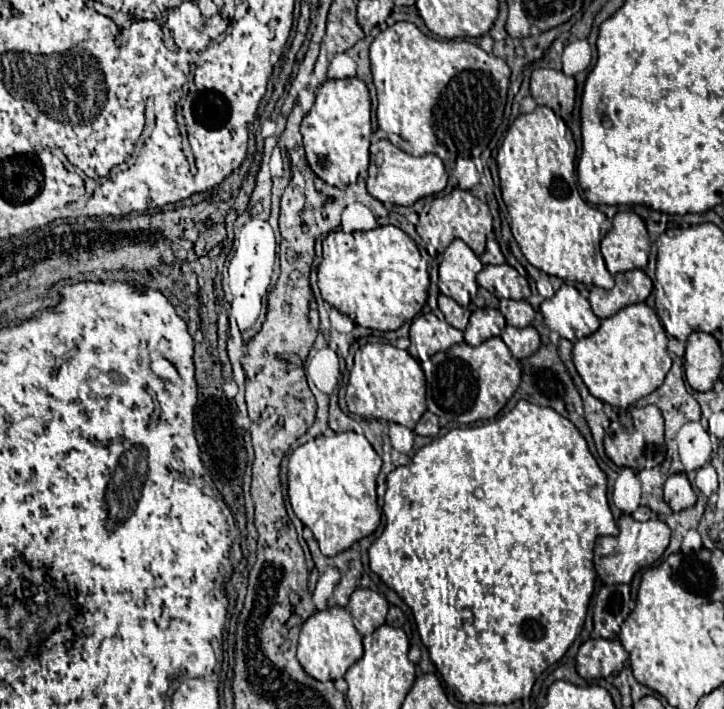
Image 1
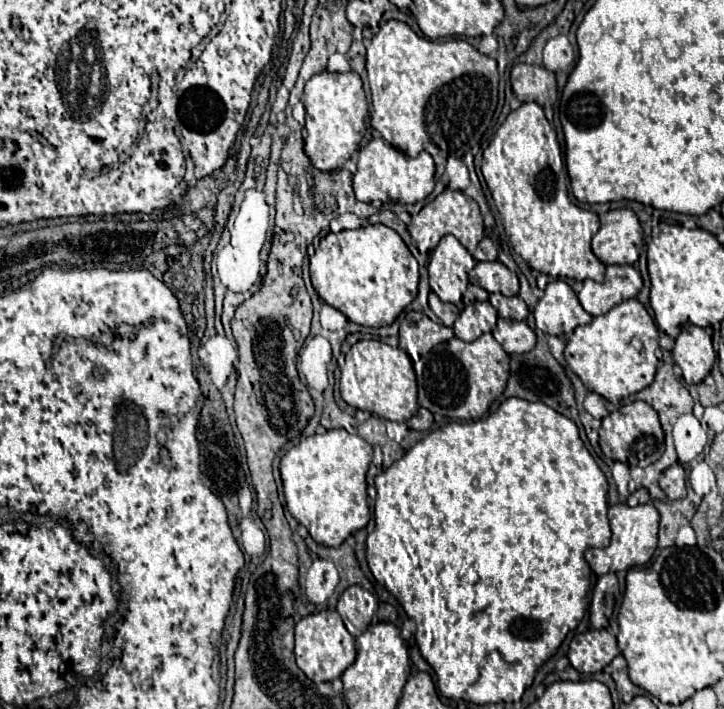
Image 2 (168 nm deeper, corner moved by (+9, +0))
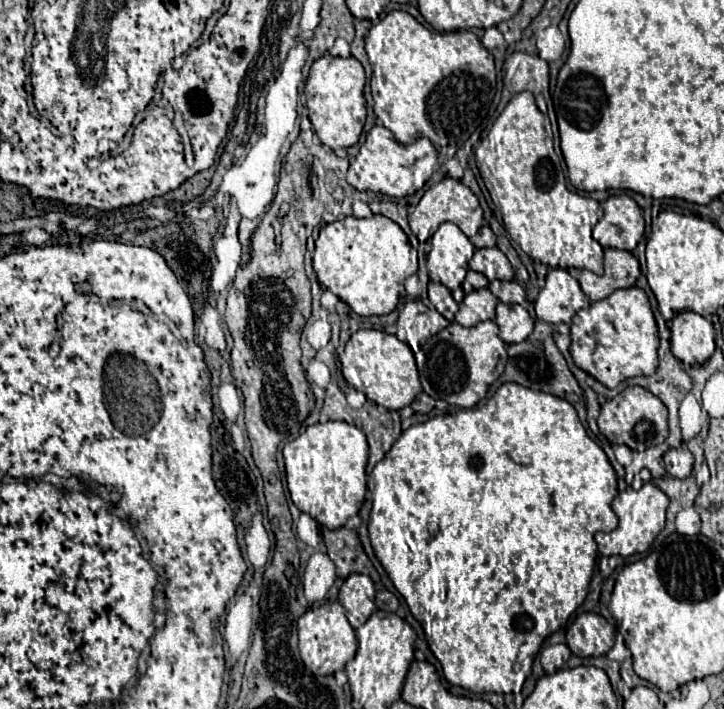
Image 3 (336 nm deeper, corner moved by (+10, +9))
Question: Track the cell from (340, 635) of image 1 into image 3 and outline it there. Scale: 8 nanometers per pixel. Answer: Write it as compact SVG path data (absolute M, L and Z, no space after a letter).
M330 601L318 607L310 607L298 619L298 649L304 665L314 675L332 675L338 669L344 669L344 665L354 659L358 649L358 639L344 615L344 607L340 603L330 603Z

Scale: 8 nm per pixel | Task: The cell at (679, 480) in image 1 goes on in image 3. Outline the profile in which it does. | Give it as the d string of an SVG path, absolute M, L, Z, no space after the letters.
M678 447L672 449L664 455L664 467L666 473L676 477L676 479L686 479L692 473L692 465L694 465L694 457L686 447Z

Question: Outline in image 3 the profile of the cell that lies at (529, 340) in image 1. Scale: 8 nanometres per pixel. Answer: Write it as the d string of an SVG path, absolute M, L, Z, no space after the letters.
M498 303L496 323L500 327L500 337L506 343L522 343L534 329L534 321L530 319L528 311L520 305Z

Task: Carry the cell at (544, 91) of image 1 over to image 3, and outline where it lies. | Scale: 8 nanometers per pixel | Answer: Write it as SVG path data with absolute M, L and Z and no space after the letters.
M512 53L504 64L504 82L510 93L530 91L538 101L548 95L548 63L538 55Z

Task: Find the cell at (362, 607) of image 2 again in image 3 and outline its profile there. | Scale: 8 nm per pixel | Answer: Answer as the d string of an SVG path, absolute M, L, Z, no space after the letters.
M354 573L350 575L344 585L340 587L338 593L338 601L342 603L342 607L348 613L348 621L354 629L358 629L374 611L374 583L370 577Z

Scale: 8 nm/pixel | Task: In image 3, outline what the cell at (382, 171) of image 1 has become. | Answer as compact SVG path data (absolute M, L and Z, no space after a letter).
M374 125L366 135L366 141L360 145L358 157L350 161L346 179L358 191L372 191L400 199L406 195L414 195L418 189L422 189L438 167L440 165L436 149L428 139L422 137L416 139L412 145L402 145L384 125Z

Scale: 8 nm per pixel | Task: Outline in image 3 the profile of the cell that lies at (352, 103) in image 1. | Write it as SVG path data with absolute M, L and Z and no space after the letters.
M326 53L312 63L312 69L306 79L304 95L306 95L306 107L312 129L322 145L328 145L330 149L340 149L358 143L366 119L366 101L362 91L364 83L366 83L364 67L354 57L342 59Z

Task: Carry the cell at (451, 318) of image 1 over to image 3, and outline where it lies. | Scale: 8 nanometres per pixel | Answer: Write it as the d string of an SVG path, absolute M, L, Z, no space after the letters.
M430 281L428 283L428 297L440 315L444 315L448 321L454 321L454 315L458 311L458 303L454 301L452 293L444 285Z

